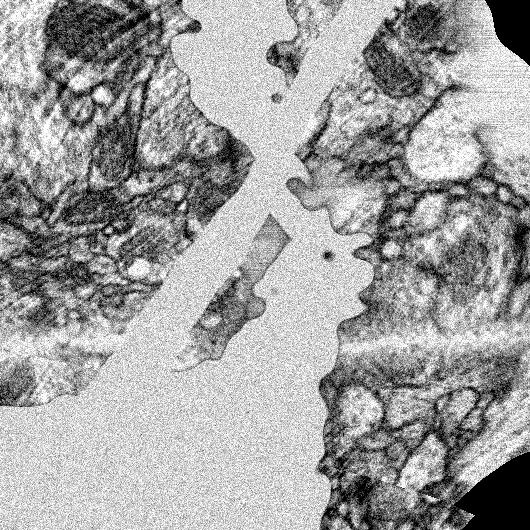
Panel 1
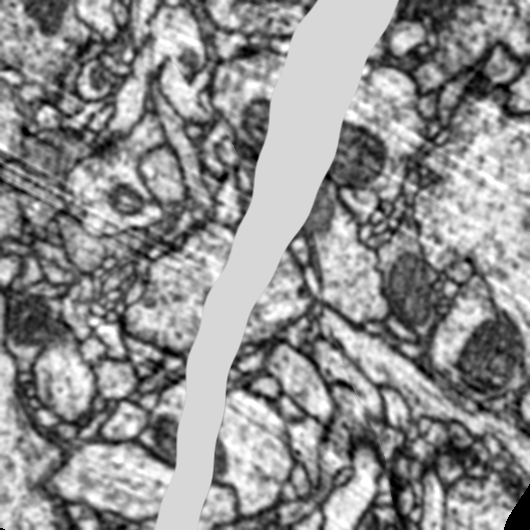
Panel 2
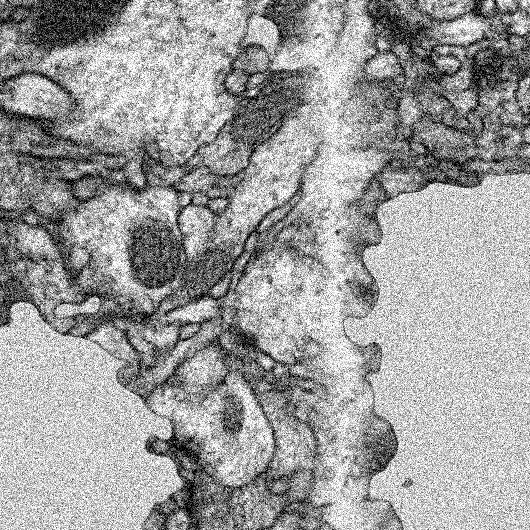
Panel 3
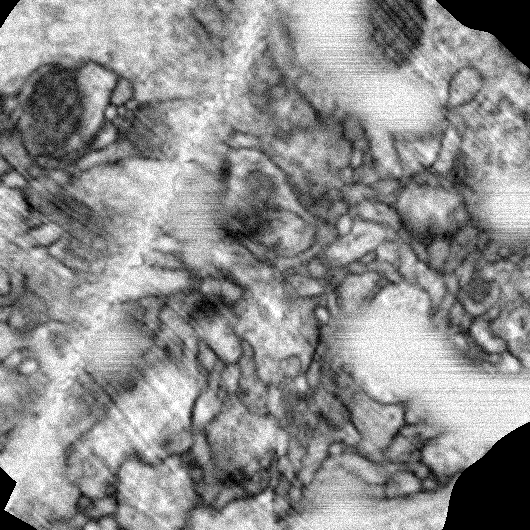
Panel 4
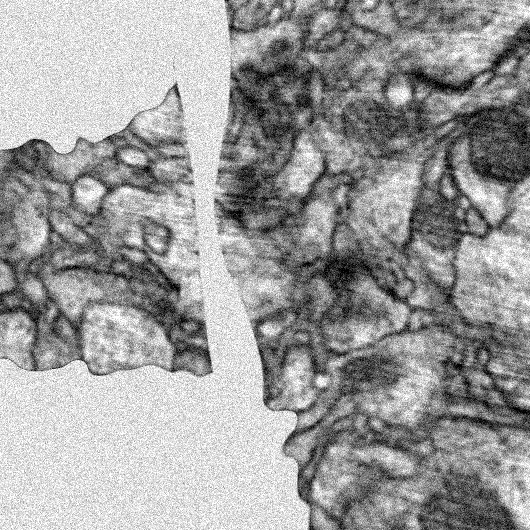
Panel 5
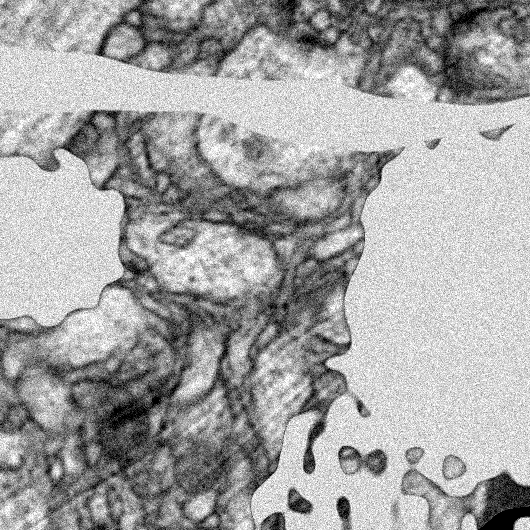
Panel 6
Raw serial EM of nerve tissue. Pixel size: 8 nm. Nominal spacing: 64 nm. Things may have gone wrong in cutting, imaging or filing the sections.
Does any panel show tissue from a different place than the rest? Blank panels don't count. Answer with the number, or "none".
none

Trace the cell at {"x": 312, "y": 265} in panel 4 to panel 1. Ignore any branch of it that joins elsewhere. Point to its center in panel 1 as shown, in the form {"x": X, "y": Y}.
{"x": 208, "y": 321}

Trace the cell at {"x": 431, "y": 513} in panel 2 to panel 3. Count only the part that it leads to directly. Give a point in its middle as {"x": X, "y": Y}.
{"x": 472, "y": 29}

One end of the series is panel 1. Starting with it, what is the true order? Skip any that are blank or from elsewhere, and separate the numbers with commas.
1, 4, 5, 6, 3, 2

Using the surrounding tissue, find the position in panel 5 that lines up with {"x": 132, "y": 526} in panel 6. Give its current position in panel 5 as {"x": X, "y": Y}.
{"x": 359, "y": 38}

